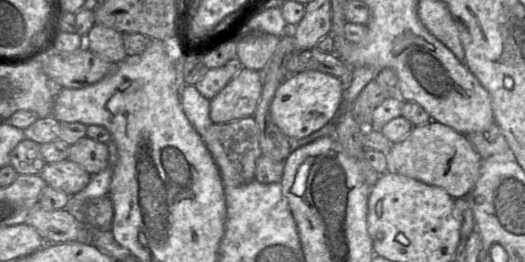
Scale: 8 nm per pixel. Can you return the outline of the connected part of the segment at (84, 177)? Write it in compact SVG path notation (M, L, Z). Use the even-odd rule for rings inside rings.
M68 159L46 163L39 175L48 186L64 192L69 197L82 191L91 179L85 169Z

